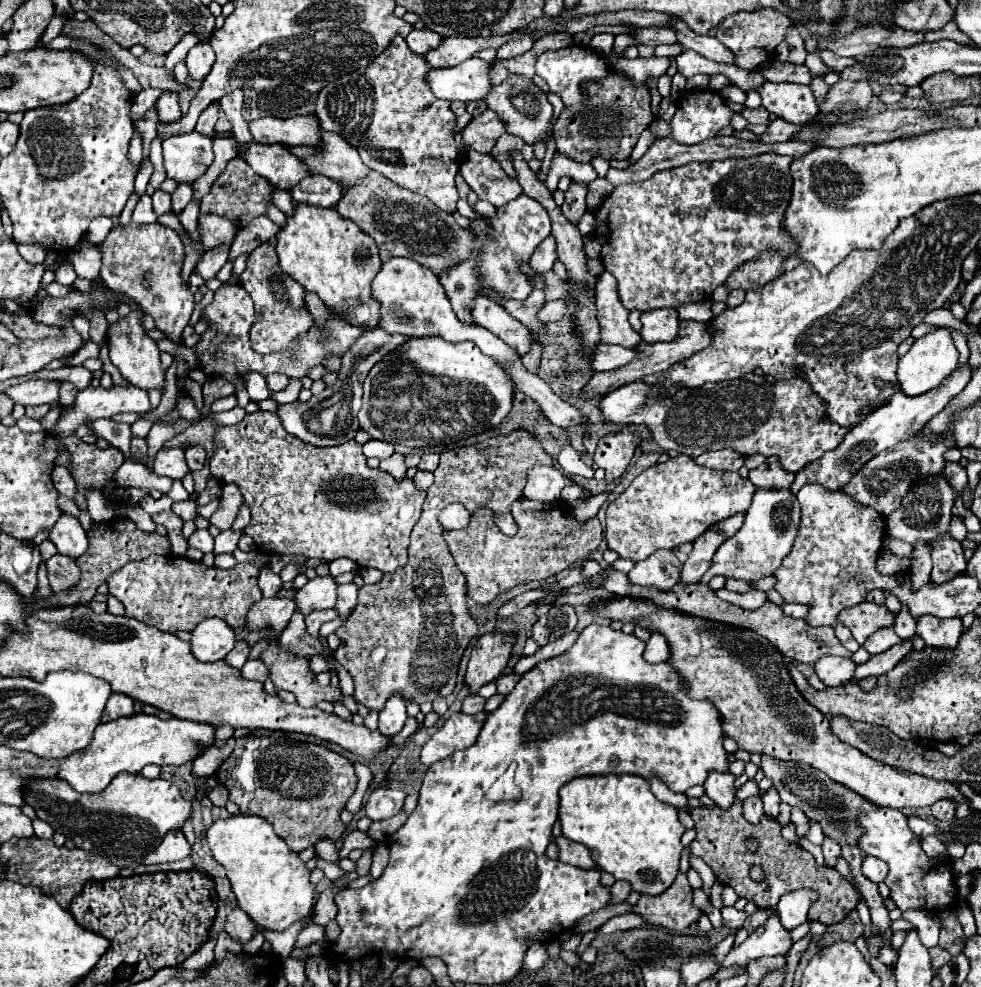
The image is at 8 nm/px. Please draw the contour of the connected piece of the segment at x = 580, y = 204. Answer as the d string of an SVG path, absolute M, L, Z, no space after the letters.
M571 182L567 192L565 192L565 202L561 206L561 212L567 220L573 224L579 220L579 216L587 210L585 206L585 196L587 196L587 184L585 182Z

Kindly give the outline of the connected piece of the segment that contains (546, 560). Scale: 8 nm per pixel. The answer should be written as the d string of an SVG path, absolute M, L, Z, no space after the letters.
M519 496L511 504L511 514L519 526L515 536L505 536L495 524L493 510L487 506L479 506L469 526L453 532L445 532L449 550L459 566L459 570L467 578L467 594L477 604L489 604L495 600L499 592L505 592L519 582L545 580L557 576L559 572L577 566L587 560L587 556L601 544L603 530L595 518L587 522L579 522L563 502L537 502L525 496Z

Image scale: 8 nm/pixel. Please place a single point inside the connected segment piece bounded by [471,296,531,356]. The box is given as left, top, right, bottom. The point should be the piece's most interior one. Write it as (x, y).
(485, 312)

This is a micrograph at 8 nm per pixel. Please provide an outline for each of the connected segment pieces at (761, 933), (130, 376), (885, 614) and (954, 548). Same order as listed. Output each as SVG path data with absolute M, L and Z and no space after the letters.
M773 916L763 926L759 926L755 932L751 932L745 942L741 942L739 946L733 946L727 958L719 966L721 968L723 966L747 968L749 960L755 960L761 956L787 954L789 948L791 948L789 932L781 926L779 918Z
M131 308L129 316L121 318L115 324L109 324L107 328L107 346L109 346L109 358L119 368L123 378L127 378L133 386L149 390L149 388L163 388L163 374L165 370L159 366L159 348L153 338L147 336L147 330L141 324L143 314L141 310Z
M861 602L853 608L847 608L839 614L839 622L845 624L853 638L863 644L867 636L871 636L875 630L883 626L891 626L895 616L887 610L887 606L877 606L873 602Z
M949 532L939 534L933 542L931 542L931 560L933 560L933 572L931 572L931 580L933 582L947 582L957 574L965 572L965 558L963 558L963 548L961 542L957 542L955 538L951 538Z

